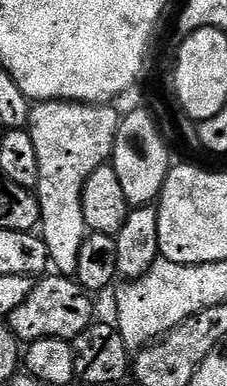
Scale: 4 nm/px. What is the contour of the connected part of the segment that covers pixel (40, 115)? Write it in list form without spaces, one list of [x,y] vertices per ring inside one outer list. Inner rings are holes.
[[[41,101],[29,112],[27,128],[39,156],[39,181],[35,188],[41,202],[39,234],[49,250],[52,270],[76,276],[79,249],[87,234],[83,217],[83,189],[95,169],[106,166],[115,145],[122,116],[113,105],[90,105],[68,101]]]

